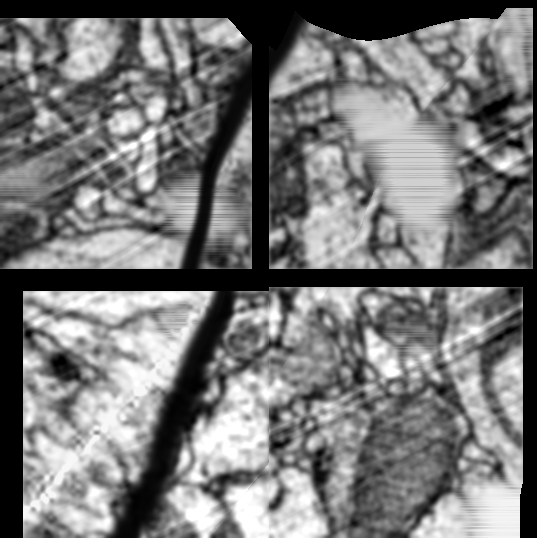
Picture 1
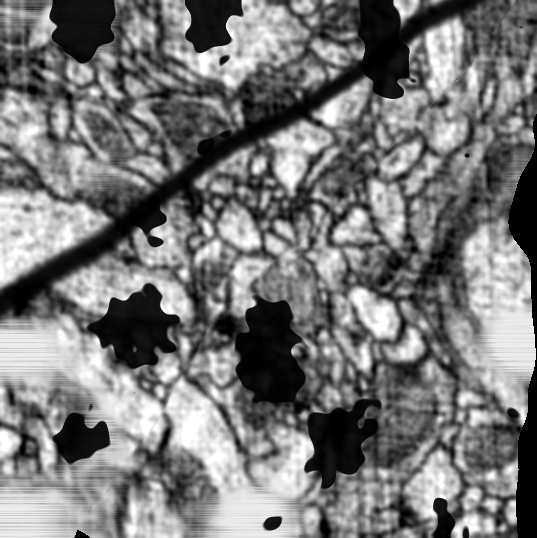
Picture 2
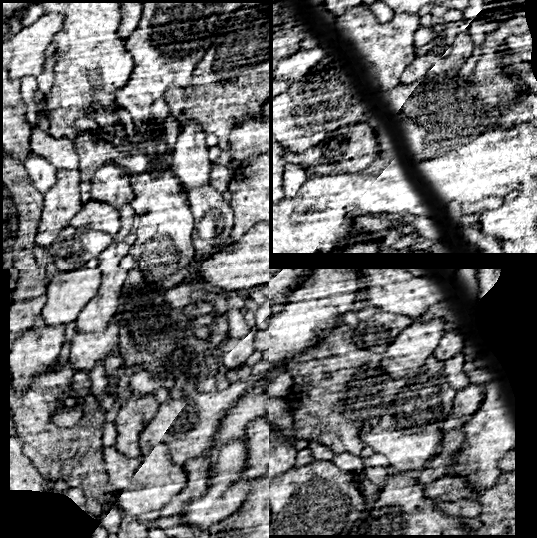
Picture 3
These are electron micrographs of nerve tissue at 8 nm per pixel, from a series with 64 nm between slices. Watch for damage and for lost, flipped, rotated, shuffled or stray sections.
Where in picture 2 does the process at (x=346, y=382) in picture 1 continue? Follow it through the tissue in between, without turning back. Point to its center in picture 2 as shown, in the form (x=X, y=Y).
(x=329, y=346)

